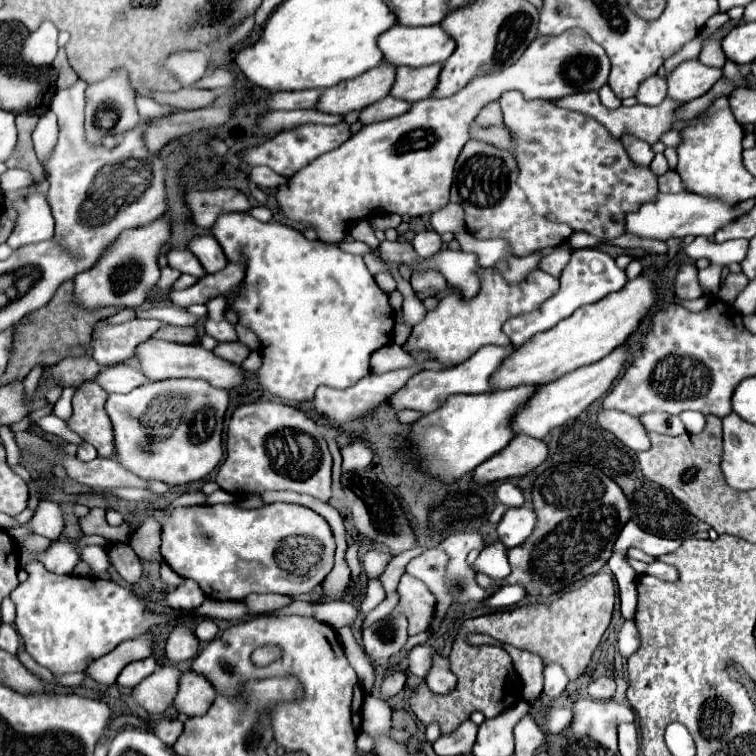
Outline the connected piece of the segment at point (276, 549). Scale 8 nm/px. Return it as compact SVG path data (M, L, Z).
M275 502L255 510L243 510L233 504L177 506L171 510L165 508L134 513L134 518L139 522L151 517L161 524L161 554L165 562L179 576L195 580L207 594L207 598L213 600L243 600L251 592L275 592L287 596L305 594L319 586L333 568L335 540L329 524L323 516L299 504Z

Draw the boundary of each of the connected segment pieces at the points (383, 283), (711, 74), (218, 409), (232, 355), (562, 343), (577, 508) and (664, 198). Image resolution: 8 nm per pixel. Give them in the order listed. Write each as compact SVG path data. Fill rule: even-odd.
M387 272L377 274L377 276L375 276L375 282L377 282L379 288L385 290L385 292L393 292L393 290L395 290L395 278L393 278L391 274L387 274Z
M687 60L679 64L671 74L667 74L667 98L675 102L689 102L705 92L721 78L721 70L701 66L697 60Z
M191 378L163 380L163 384L165 384L165 392L185 394L187 410L193 410L191 416L187 416L177 424L173 436L167 438L155 436L153 428L149 428L141 420L149 406L149 402L145 402L145 384L131 390L129 394L111 394L105 404L105 410L113 424L115 454L119 458L119 464L139 478L159 480L169 486L179 486L205 478L221 462L223 456L221 432L223 432L225 410L229 404L229 394L227 390L213 388L203 380L191 380Z
M219 342L213 348L213 354L223 358L223 360L227 360L227 362L231 362L231 364L235 364L235 366L239 366L247 358L249 348L239 344L239 342Z
M653 272L629 280L623 292L613 292L599 300L599 304L583 306L579 312L573 312L567 320L561 320L549 332L539 332L533 340L527 340L515 348L493 372L491 390L509 390L521 384L547 384L553 382L581 366L593 364L607 356L611 350L621 346L631 332L637 330L641 318L657 304Z
M575 462L557 464L537 476L533 484L533 510L537 512L537 526L525 544L511 548L511 574L505 578L505 584L525 584L529 596L549 596L571 582L599 572L613 552L617 534L631 518L629 500L623 490L609 476L599 472L599 468L577 468Z
M681 192L681 194L657 194L655 200L643 202L641 208L639 208L637 212L625 214L625 234L637 236L637 238L663 240L663 242L669 240L669 238L685 238L687 234L691 234L691 236L711 236L711 234L715 234L717 228L721 228L723 224L729 224L731 220L739 218L741 214L743 214L743 212L737 212L735 206L731 206L731 204L723 204L723 202L717 202L717 200L711 200L711 198L693 194L693 192Z

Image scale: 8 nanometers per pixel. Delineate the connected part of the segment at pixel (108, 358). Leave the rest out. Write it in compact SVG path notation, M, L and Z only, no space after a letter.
M133 318L123 324L103 324L97 322L93 328L93 360L99 366L117 366L125 364L135 350L135 344L151 338L165 322L161 320L141 320Z

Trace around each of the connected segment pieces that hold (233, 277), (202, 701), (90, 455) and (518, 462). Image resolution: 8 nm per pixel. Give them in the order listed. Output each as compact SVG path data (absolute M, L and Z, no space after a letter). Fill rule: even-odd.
M227 264L223 270L215 274L205 274L199 278L197 284L185 288L185 290L173 290L169 294L169 302L179 308L187 308L191 304L205 304L207 300L227 294L239 286L243 278L243 266L241 264Z
M185 672L179 678L179 690L171 708L187 716L203 716L213 704L215 696L217 692L207 684L207 680L203 680L203 676L195 672Z
M81 442L81 444L77 446L77 458L79 458L79 460L83 460L83 462L89 462L89 460L97 458L97 450L95 450L91 444Z
M517 434L499 454L473 470L473 484L487 486L499 480L525 476L547 458L547 446L531 436Z

